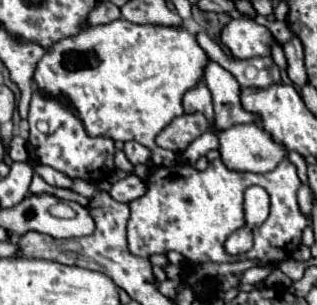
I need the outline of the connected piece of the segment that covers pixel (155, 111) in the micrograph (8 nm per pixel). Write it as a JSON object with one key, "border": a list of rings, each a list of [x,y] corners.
{"border":[[[116,19],[108,25],[94,25],[86,31],[62,39],[54,43],[44,57],[40,59],[36,71],[34,71],[34,83],[36,87],[54,99],[66,99],[74,113],[84,123],[84,129],[90,137],[110,137],[114,141],[130,141],[136,139],[144,147],[152,152],[152,163],[156,167],[172,167],[180,163],[181,159],[170,150],[163,150],[154,143],[156,135],[176,119],[176,115],[182,115],[182,95],[186,89],[194,87],[198,81],[202,81],[204,65],[208,63],[208,57],[196,43],[194,35],[186,29],[176,27],[160,27],[160,25],[136,25],[126,19]]]}

